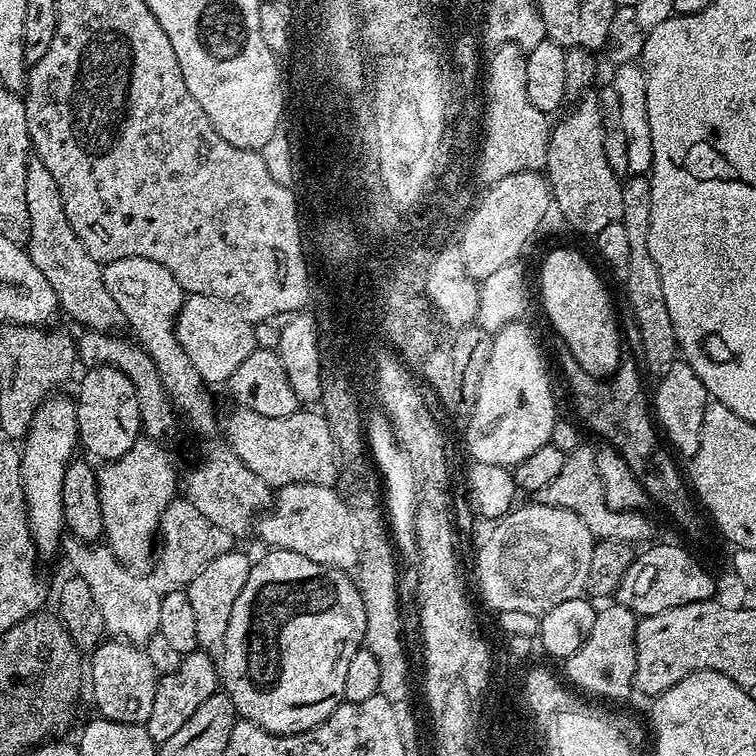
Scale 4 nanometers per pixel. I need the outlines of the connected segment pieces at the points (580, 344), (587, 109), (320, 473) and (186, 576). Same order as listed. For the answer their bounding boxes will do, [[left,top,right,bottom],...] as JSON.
[[540,248,622,377],[546,95,622,238],[225,408,339,490],[158,498,234,585]]

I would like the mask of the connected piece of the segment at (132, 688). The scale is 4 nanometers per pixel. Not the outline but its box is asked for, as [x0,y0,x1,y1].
[90,638,158,725]

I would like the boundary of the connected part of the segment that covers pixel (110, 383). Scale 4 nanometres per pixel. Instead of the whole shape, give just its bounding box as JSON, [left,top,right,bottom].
[75,366,142,462]

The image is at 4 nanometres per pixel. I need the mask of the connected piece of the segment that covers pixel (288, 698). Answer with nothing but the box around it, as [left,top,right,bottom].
[218,548,366,736]

